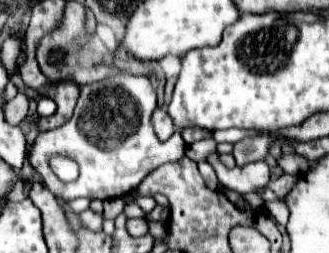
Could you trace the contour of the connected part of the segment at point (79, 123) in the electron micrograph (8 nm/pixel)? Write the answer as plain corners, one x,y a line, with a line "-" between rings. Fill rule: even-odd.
117,75
99,83
83,85
73,117
53,131
43,131
35,139
29,151
29,163
41,173
45,187
65,197
67,201
77,197
87,199
117,199
125,197
139,187
139,183
159,165
177,163
185,157
187,143
181,133
175,131
165,143
157,139
151,127
151,113
157,107
157,95
147,77
-
131,107
135,111
131,111
-
61,153
73,157
79,163
79,177
71,185
61,185
49,169
49,157

